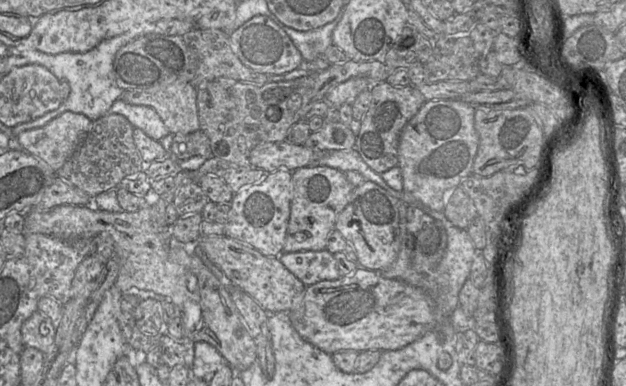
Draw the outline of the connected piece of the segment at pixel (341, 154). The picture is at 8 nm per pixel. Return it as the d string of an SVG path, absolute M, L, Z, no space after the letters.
M354 149L330 151L323 155L311 165L324 165L338 169L344 173L348 171L356 171L360 173L365 180L371 181L387 190L393 197L401 200L402 192L395 191L380 176L373 171L362 159L358 151Z

